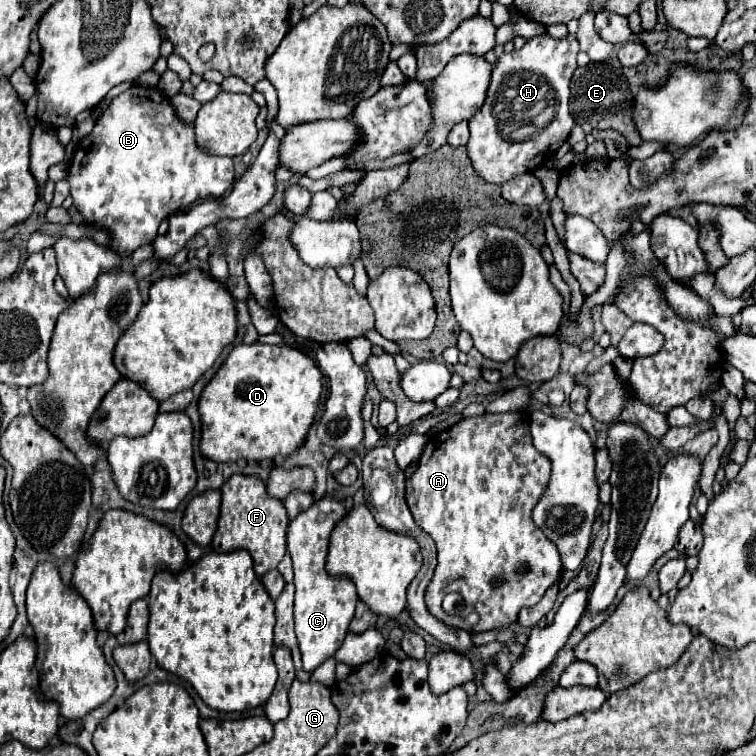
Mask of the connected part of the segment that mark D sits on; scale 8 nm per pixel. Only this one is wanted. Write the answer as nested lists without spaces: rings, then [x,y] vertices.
[[[262,342],[236,346],[200,394],[200,454],[214,462],[290,456],[302,446],[314,422],[320,394],[322,372],[300,350]]]

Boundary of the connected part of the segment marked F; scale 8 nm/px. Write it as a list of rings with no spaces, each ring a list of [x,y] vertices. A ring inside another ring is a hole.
[[[234,474],[222,486],[222,506],[220,506],[220,520],[218,530],[212,540],[212,548],[216,552],[230,552],[230,550],[248,550],[254,560],[254,570],[258,576],[264,576],[268,570],[276,568],[282,556],[286,554],[286,528],[288,528],[288,514],[278,498],[270,498],[266,494],[266,486],[258,476],[242,476]]]

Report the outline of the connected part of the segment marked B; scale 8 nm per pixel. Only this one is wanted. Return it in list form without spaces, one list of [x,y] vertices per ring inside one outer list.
[[[132,86],[130,90],[126,90],[124,94],[120,94],[118,98],[112,100],[112,104],[108,106],[106,112],[102,112],[100,120],[96,122],[94,130],[84,138],[80,140],[80,144],[76,146],[76,152],[74,152],[74,158],[72,158],[72,164],[70,164],[70,196],[74,198],[74,206],[78,208],[78,212],[96,228],[106,228],[110,230],[112,234],[112,248],[120,254],[132,254],[136,248],[140,248],[142,244],[148,244],[156,238],[156,232],[158,232],[158,226],[164,218],[176,214],[178,210],[184,210],[184,208],[190,208],[194,202],[198,200],[204,200],[206,196],[214,196],[214,198],[220,198],[232,184],[234,184],[234,164],[232,164],[232,158],[228,156],[210,156],[206,154],[202,148],[196,146],[196,140],[194,140],[194,126],[192,124],[184,124],[176,118],[176,112],[174,112],[174,106],[170,104],[170,100],[158,90],[158,88],[144,88],[144,86]]]

